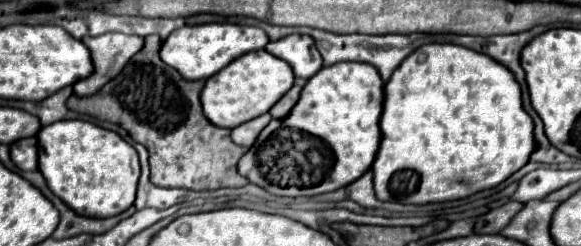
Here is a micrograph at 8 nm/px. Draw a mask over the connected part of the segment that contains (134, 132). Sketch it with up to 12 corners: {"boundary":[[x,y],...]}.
{"boundary":[[157,35],[97,95],[67,107],[149,151],[151,183],[247,185],[247,149],[201,111],[205,81],[159,59]]}

